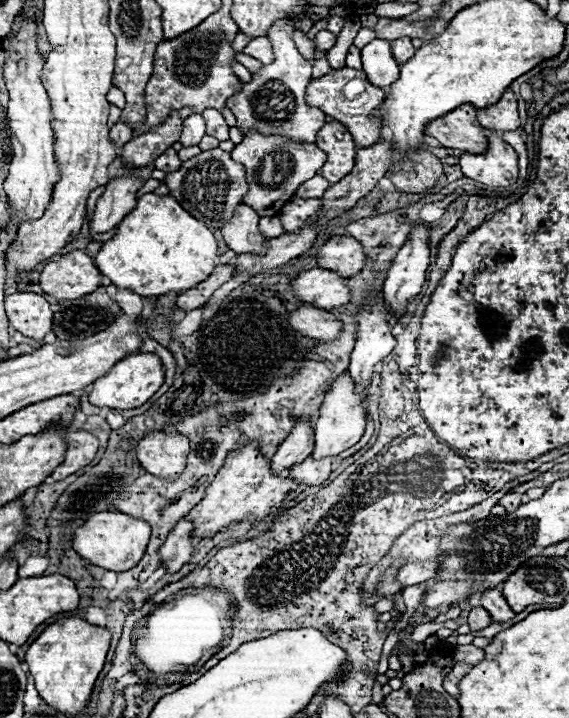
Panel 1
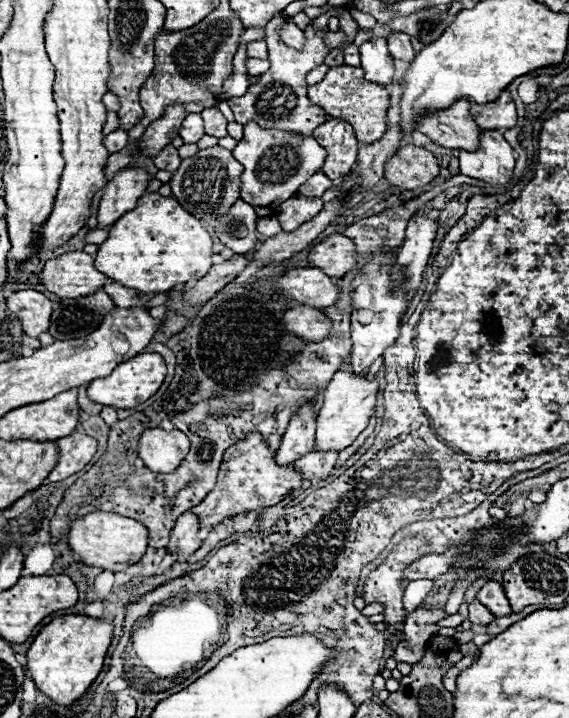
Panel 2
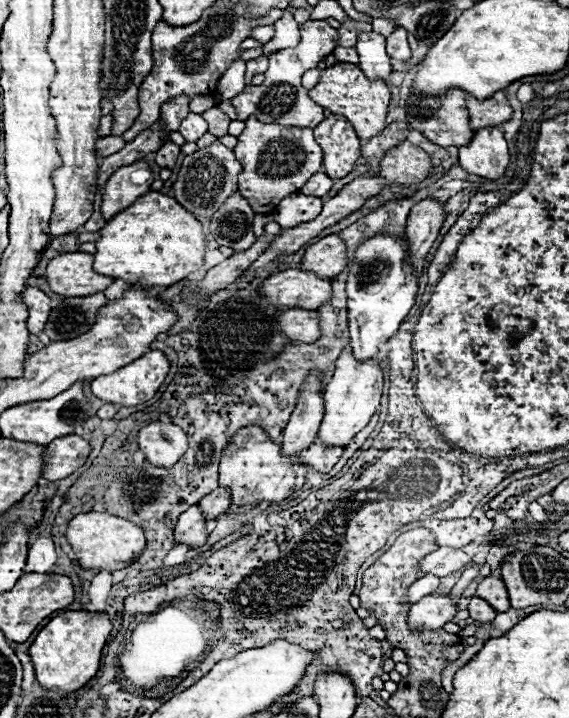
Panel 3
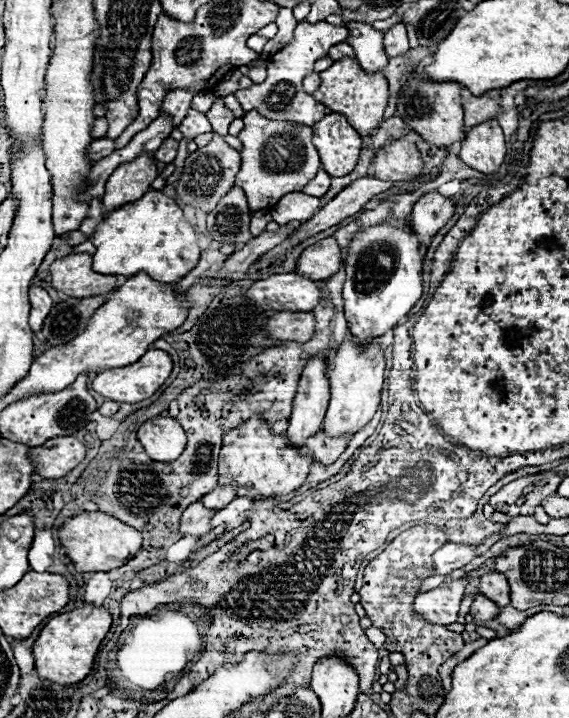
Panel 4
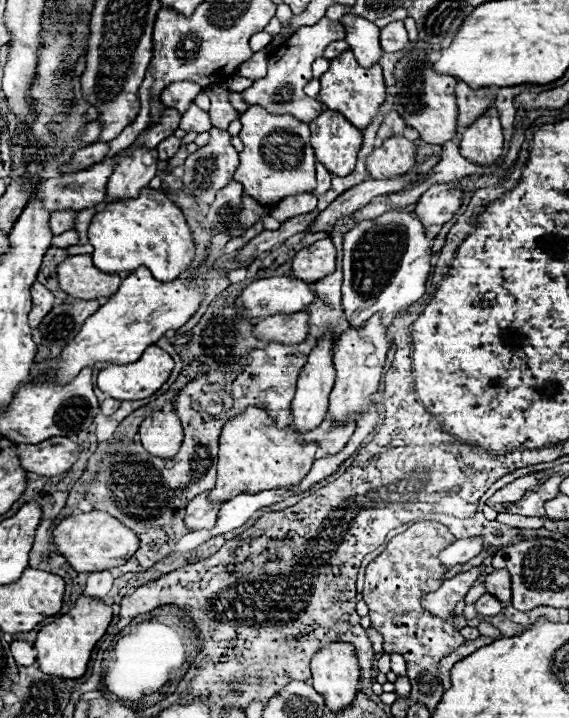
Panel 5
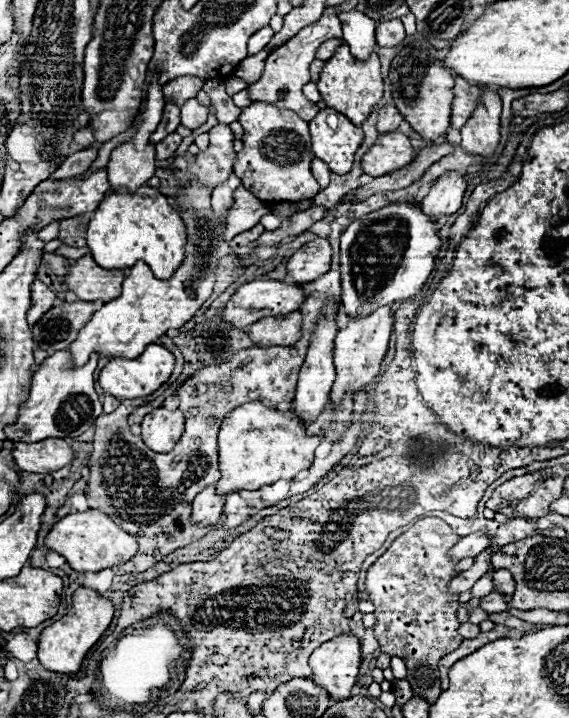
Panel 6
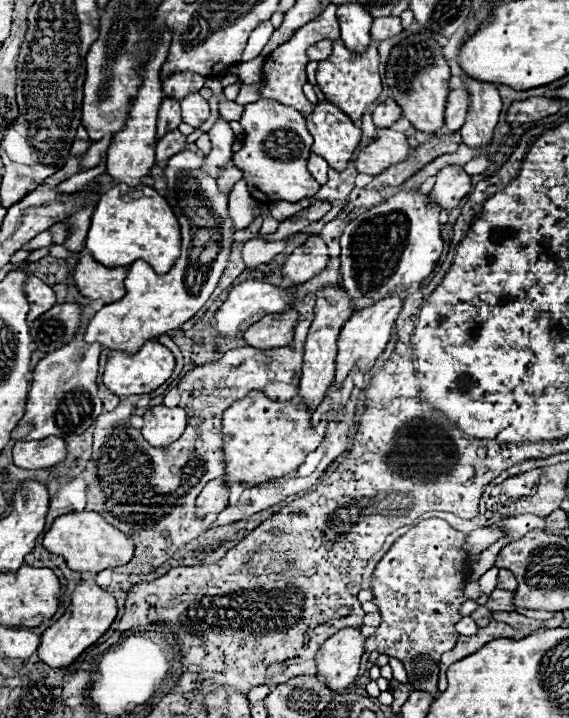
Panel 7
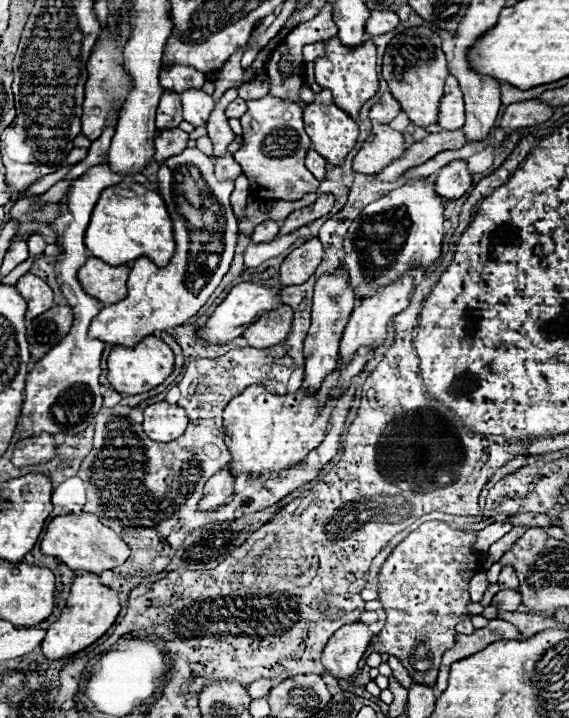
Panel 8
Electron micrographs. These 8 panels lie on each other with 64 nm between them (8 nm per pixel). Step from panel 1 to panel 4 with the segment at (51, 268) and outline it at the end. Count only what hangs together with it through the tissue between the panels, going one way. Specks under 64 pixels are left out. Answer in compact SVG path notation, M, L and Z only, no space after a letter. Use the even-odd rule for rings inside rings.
M68 254L50 266L52 286L72 298L108 294L116 286L116 276L104 276L92 270L90 254Z

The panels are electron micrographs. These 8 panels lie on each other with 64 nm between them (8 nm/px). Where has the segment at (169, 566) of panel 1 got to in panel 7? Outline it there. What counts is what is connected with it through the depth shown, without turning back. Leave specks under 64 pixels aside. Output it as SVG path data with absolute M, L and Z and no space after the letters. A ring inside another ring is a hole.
M224 478L210 480L200 492L200 496L196 498L196 516L222 512L228 506L228 494L230 494L230 488L224 484Z

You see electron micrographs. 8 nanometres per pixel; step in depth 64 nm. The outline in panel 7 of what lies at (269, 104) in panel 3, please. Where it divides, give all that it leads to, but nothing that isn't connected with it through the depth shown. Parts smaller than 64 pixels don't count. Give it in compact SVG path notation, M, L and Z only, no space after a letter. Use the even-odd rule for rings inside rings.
M326 6L326 10L312 22L308 22L306 26L302 26L300 30L296 30L296 34L284 42L282 46L278 46L264 62L264 78L260 82L260 98L270 98L270 100L278 100L280 104L288 104L292 108L296 108L302 116L308 116L314 110L314 104L306 100L302 86L308 82L306 78L306 64L308 64L308 54L306 50L312 44L318 44L320 40L338 40L340 38L340 26L336 20L336 6Z

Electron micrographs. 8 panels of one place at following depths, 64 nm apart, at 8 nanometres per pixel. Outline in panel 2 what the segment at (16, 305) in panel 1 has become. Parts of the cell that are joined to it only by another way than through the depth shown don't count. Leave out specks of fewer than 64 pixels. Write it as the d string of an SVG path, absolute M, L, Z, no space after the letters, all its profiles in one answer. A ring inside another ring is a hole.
M22 290L14 292L6 298L8 312L22 324L22 332L26 336L38 338L42 332L48 332L50 316L52 316L52 302L36 290Z

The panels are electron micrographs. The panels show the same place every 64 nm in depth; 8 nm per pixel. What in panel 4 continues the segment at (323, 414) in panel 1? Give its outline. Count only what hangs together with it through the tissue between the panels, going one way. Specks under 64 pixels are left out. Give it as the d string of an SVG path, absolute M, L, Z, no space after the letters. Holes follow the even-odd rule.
M346 340L338 348L338 354L334 358L334 370L330 372L330 404L328 404L328 412L326 412L322 430L328 436L338 438L338 436L352 436L360 428L364 428L370 422L370 418L374 416L374 412L378 410L378 406L380 406L382 382L384 382L384 352L378 348L378 342L372 342L370 348L360 352L360 348L354 344L354 340Z

